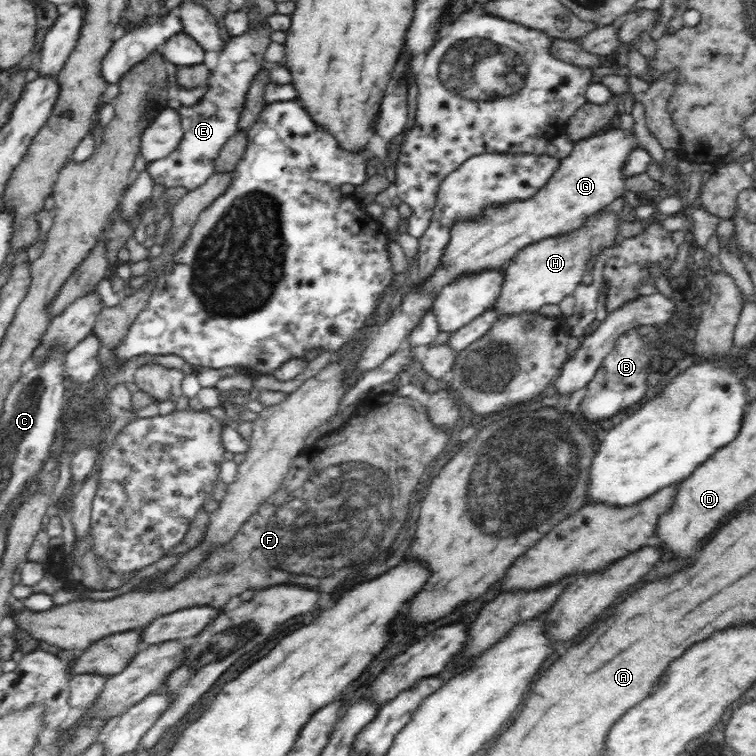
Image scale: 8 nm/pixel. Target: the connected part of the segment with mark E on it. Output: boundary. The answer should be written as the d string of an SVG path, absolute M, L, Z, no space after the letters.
M267 18L249 27L249 32L232 37L224 50L220 52L216 68L210 71L206 94L193 106L180 107L177 112L181 117L183 136L180 144L166 158L148 163L146 172L153 181L154 187L165 189L184 187L188 191L200 188L206 180L215 174L215 160L224 143L238 132L238 121L246 106L247 90L257 78L264 64L264 54L271 44L271 30Z

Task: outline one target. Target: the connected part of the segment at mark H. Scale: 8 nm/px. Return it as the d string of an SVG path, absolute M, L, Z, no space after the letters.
M616 214L592 216L582 228L572 230L570 234L556 234L556 237L525 246L505 264L503 286L500 286L499 298L490 309L497 312L499 318L504 318L522 312L536 312L544 304L559 304L562 298L572 295L573 290L581 285L588 258L596 256L600 248L606 248L616 238L616 228Z

